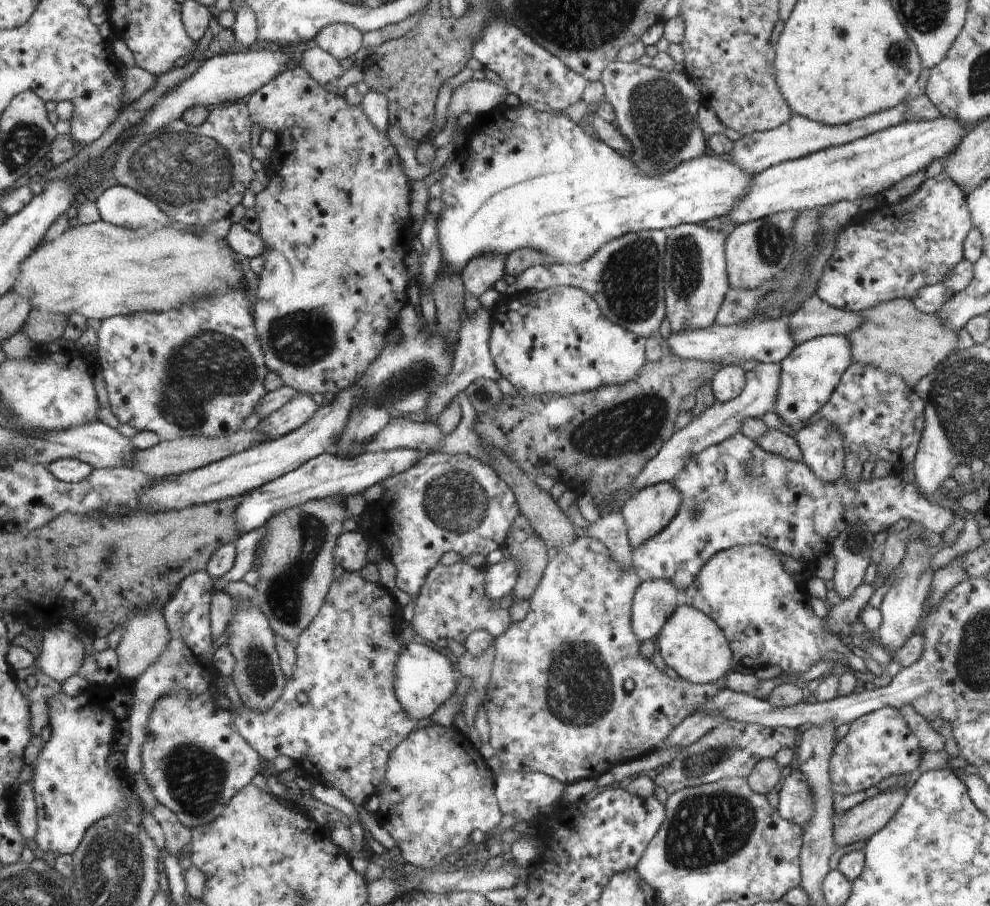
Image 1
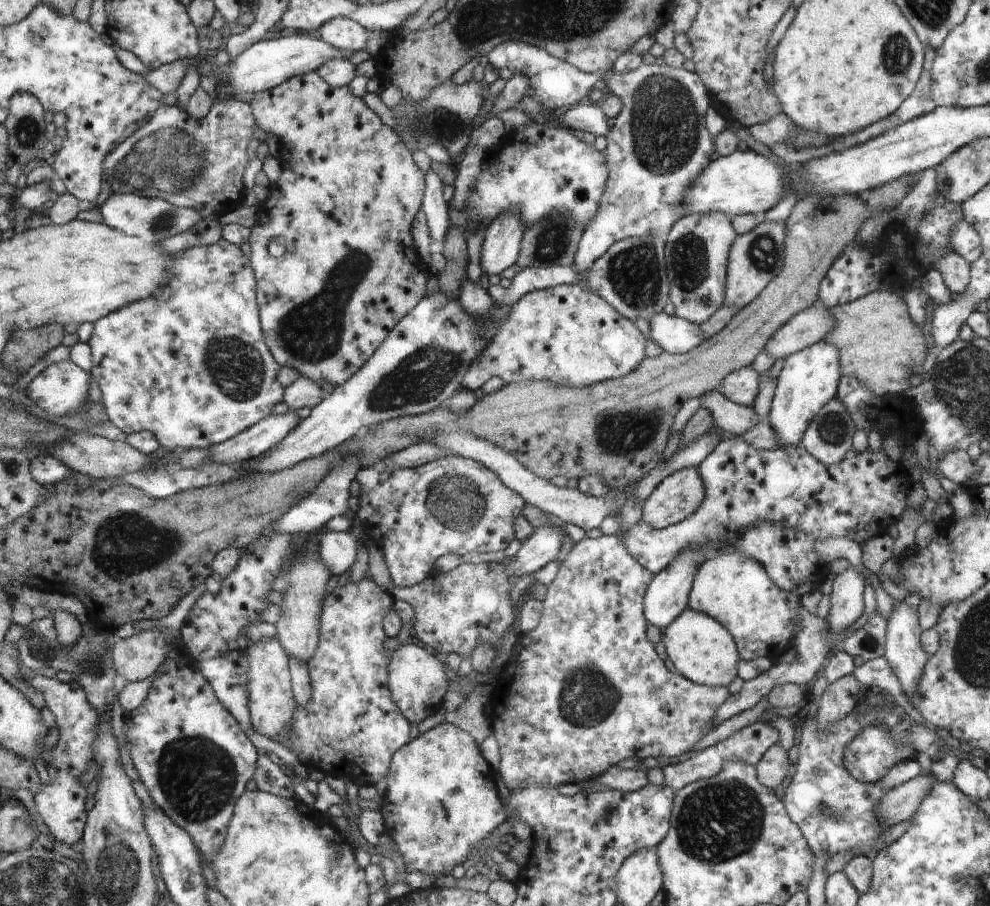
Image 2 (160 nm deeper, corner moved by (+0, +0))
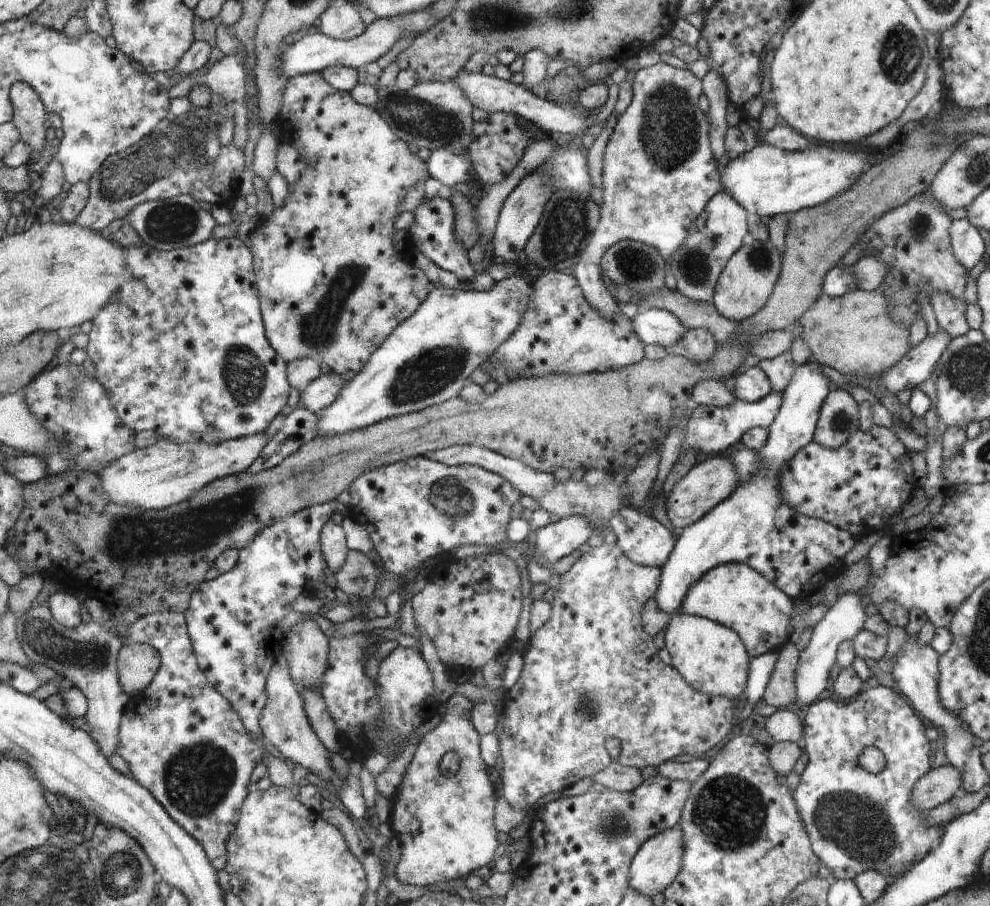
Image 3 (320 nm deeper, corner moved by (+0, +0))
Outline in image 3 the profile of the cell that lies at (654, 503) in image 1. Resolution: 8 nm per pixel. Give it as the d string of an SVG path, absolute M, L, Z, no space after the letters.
M708 458L693 466L666 495L666 512L671 526L684 529L700 521L706 513L712 512L722 501L728 500L738 488L737 467L730 458Z

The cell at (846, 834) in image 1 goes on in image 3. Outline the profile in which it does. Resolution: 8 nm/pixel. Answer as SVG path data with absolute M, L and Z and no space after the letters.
M952 765L929 770L912 789L913 803L920 810L930 810L954 798L962 787L961 772Z

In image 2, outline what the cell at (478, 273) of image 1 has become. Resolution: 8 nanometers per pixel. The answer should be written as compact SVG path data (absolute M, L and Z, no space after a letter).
M516 213L500 216L488 224L481 250L482 272L499 275L516 264L524 233L525 224Z

